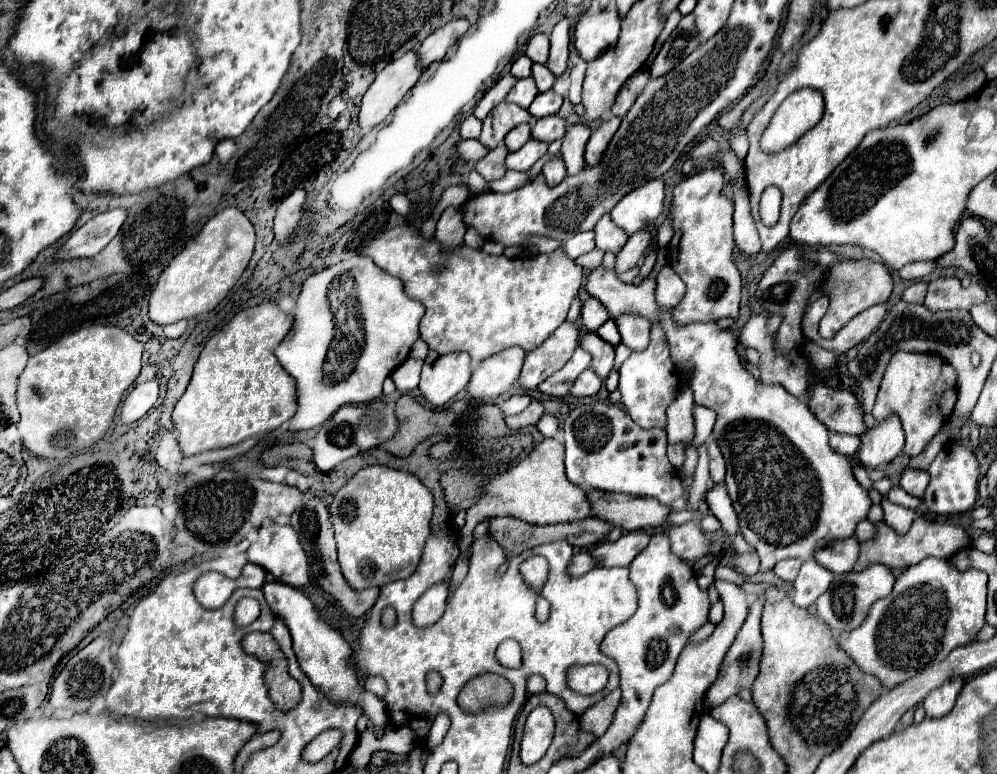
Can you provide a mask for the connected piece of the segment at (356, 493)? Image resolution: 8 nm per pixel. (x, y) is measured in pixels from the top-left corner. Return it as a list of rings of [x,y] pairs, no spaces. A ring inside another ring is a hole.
[[[367,466],[333,496],[329,514],[347,584],[355,590],[381,588],[389,582],[409,578],[415,572],[431,534],[433,494],[409,472]]]

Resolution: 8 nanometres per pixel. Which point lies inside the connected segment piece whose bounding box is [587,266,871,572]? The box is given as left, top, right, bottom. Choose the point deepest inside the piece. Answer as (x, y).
(791, 491)

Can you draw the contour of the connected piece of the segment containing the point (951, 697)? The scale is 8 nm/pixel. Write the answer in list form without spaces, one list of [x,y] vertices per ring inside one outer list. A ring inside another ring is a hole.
[[[951,678],[947,680],[943,686],[935,688],[925,700],[923,700],[923,708],[925,714],[929,718],[941,718],[945,714],[951,712],[951,708],[955,706],[955,700],[963,688],[965,680],[963,678]]]

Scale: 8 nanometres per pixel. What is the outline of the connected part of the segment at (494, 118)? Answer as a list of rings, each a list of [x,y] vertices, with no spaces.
[[[503,102],[499,106],[495,106],[489,116],[483,120],[483,132],[479,136],[479,142],[485,144],[487,148],[495,148],[499,142],[503,142],[503,138],[507,136],[509,130],[513,130],[519,124],[531,122],[533,116],[509,102]]]

